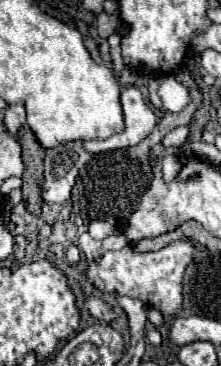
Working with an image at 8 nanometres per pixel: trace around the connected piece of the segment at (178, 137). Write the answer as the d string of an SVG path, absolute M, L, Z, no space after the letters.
M178 126L172 132L168 132L168 136L164 138L162 146L164 148L170 148L170 146L178 148L178 146L182 146L186 142L186 138L188 138L188 126Z

